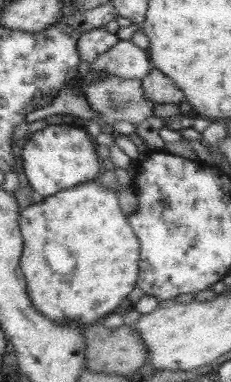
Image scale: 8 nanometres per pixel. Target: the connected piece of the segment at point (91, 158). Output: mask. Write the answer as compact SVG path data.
M66 123L47 125L44 129L31 133L20 144L23 148L21 161L25 177L38 199L41 195L47 197L76 185L93 182L99 179L104 170L99 163L97 146L91 142L89 133Z

